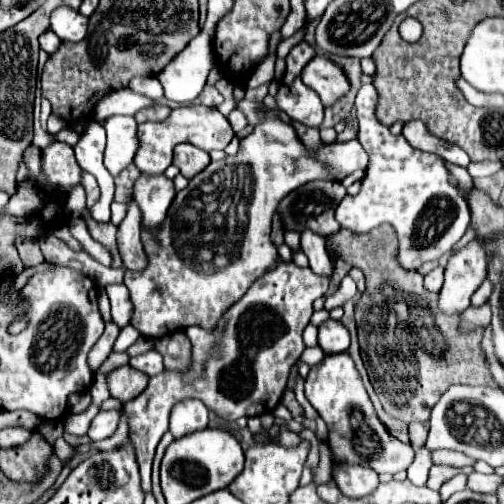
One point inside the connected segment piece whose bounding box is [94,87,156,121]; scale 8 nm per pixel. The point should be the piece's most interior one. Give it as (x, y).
(124, 101)

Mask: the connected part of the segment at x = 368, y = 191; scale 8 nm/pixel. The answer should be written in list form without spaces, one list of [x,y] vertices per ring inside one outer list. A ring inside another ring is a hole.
[[[362,85],[356,95],[356,115],[360,123],[358,141],[368,153],[370,163],[360,193],[354,197],[348,195],[340,201],[336,221],[342,229],[348,229],[354,235],[390,223],[398,233],[398,265],[406,271],[416,271],[422,263],[436,261],[450,253],[466,233],[470,225],[468,203],[450,185],[442,157],[410,147],[402,135],[392,135],[388,127],[382,127],[382,123],[374,119],[376,101],[378,93],[374,91],[374,85]]]

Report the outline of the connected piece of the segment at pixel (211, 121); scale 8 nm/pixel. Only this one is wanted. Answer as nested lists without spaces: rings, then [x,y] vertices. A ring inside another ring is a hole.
[[[184,105],[170,113],[170,117],[162,123],[142,123],[138,125],[138,139],[140,147],[134,157],[134,165],[140,169],[142,175],[162,175],[166,167],[172,163],[172,149],[178,143],[192,143],[198,145],[204,151],[212,149],[226,149],[226,145],[232,141],[234,129],[230,127],[228,119],[214,107],[204,105]]]

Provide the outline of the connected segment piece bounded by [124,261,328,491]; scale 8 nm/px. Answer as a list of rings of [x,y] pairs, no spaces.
[[[282,261],[274,271],[266,271],[238,303],[230,305],[214,329],[198,325],[186,329],[192,341],[194,361],[202,363],[202,369],[190,367],[186,375],[164,370],[150,377],[148,387],[124,405],[144,491],[150,491],[154,451],[168,431],[168,415],[178,401],[200,399],[226,421],[274,411],[286,389],[290,369],[306,349],[302,331],[312,317],[312,301],[324,297],[326,291],[328,279],[318,279],[310,267],[300,269],[294,263]]]

